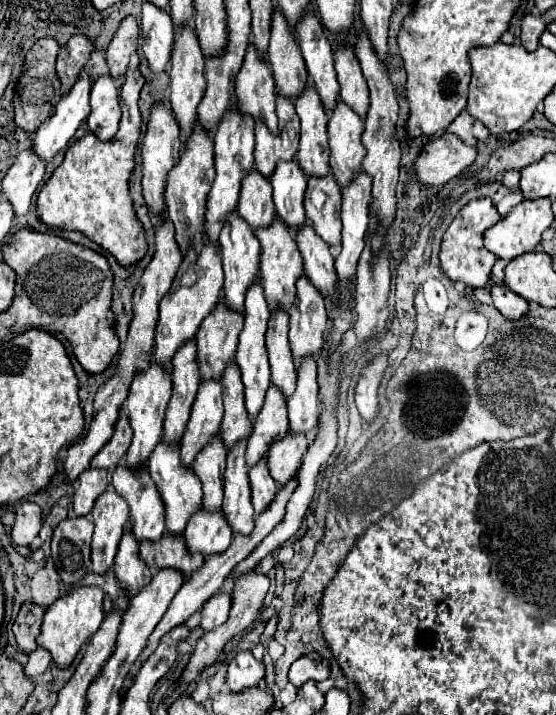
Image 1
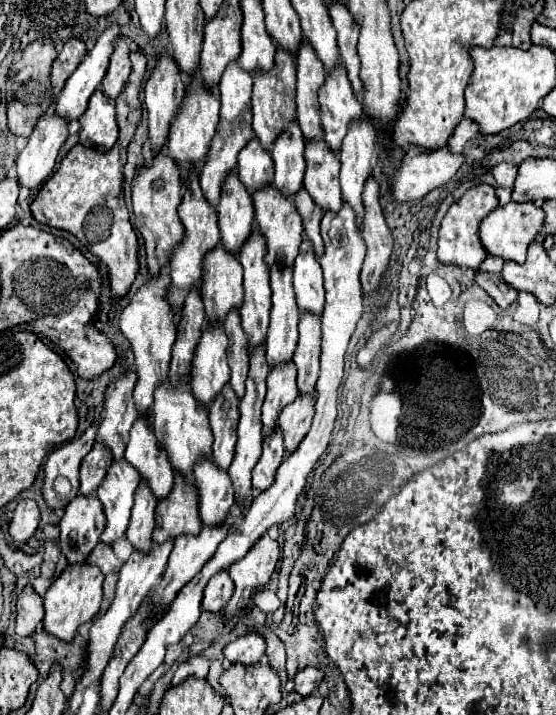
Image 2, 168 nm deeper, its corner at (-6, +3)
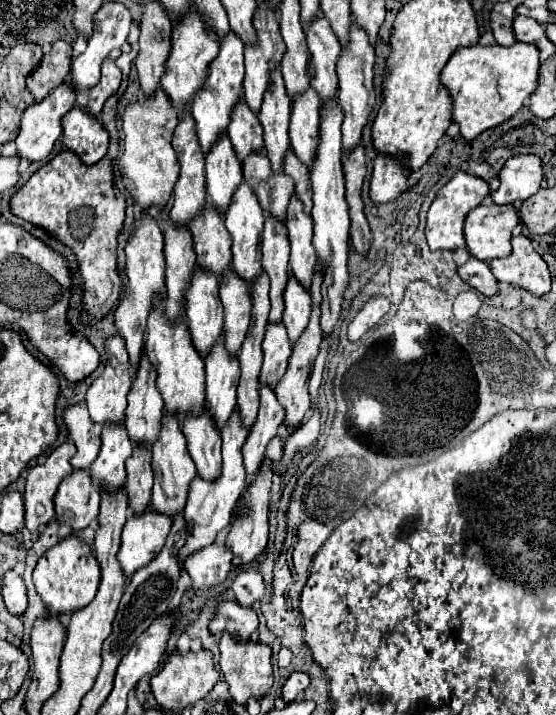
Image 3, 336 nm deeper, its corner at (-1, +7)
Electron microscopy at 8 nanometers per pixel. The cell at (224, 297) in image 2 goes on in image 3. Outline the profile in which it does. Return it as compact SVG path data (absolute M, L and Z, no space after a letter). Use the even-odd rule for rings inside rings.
M206 205L204 213L196 217L188 227L194 237L198 267L222 279L224 271L232 263L232 251L230 251L232 241L230 241L230 233L224 227L222 215L214 211L214 207Z

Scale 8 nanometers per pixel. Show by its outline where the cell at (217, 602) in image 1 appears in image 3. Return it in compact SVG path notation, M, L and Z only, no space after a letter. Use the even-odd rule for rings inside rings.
M210 545L206 551L196 551L192 553L184 569L188 571L192 579L192 587L206 591L212 589L214 585L226 581L228 573L232 571L232 553L226 549L226 545Z

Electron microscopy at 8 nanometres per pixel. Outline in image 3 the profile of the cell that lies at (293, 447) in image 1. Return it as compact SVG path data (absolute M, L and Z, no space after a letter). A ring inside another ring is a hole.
M318 271L314 275L314 281L312 281L312 287L310 287L310 295L314 299L312 303L312 317L310 317L310 323L306 327L306 331L302 333L302 337L298 339L298 343L294 345L294 351L292 351L292 357L290 357L290 365L288 365L288 371L284 375L284 379L278 383L276 387L276 397L280 401L280 405L284 407L286 411L286 417L284 417L284 425L288 429L296 429L300 425L300 421L304 419L306 411L312 407L310 403L310 393L308 393L308 381L310 381L310 375L312 375L312 367L314 367L314 359L318 355L318 347L320 347L320 341L322 341L322 329L320 329L320 283L322 283L322 271Z

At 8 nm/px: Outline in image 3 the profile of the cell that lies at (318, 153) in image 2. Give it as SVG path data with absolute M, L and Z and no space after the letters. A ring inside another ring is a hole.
M314 89L294 97L290 117L290 143L296 157L308 167L314 167L320 135L320 99Z

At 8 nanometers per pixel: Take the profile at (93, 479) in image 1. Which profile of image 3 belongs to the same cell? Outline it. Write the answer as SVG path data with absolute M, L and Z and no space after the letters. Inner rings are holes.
M74 405L74 407L68 407L64 411L64 421L68 425L68 433L70 433L70 439L76 443L76 455L72 457L72 467L82 471L82 469L88 469L94 459L98 457L98 451L100 451L100 433L102 433L102 427L98 427L96 423L90 421L90 415L88 415L88 409L86 405Z

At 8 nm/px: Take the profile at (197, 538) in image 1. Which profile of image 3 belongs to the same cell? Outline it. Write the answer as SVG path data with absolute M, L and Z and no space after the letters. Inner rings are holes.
M202 413L200 417L186 417L186 421L182 421L182 433L186 435L188 451L198 467L198 475L206 481L218 479L222 467L220 435L210 415Z

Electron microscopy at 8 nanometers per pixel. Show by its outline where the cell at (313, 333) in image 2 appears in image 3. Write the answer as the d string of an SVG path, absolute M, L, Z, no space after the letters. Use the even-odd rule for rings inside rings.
M290 277L286 291L284 291L284 327L288 329L288 337L294 343L296 339L300 339L304 327L310 321L310 293L294 279Z

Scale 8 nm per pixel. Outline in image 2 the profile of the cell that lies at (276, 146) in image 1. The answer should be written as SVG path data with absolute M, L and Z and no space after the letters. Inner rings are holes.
M277 47L273 69L253 73L251 111L253 111L253 131L263 143L263 147L269 149L271 143L277 139L279 131L283 131L287 123L295 121L295 57L293 53Z

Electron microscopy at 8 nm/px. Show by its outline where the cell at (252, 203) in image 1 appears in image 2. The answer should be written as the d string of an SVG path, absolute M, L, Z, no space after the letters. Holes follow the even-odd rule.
M253 137L241 151L237 163L237 175L249 189L263 189L271 185L273 175L273 159L269 151L265 151L257 137Z

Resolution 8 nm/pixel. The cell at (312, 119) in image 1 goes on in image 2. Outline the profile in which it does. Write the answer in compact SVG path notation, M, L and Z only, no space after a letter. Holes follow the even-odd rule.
M305 37L299 45L295 61L297 61L297 99L295 99L297 123L303 135L307 139L313 139L323 133L319 123L317 91L325 81L325 67Z

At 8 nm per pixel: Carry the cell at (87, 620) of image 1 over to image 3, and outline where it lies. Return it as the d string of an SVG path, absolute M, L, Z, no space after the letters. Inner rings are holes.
M76 535L62 539L58 545L46 551L34 569L34 587L42 597L50 615L66 615L66 613L70 615L86 607L96 595L98 583L100 583L100 567L94 557L94 551L86 543L82 543Z

